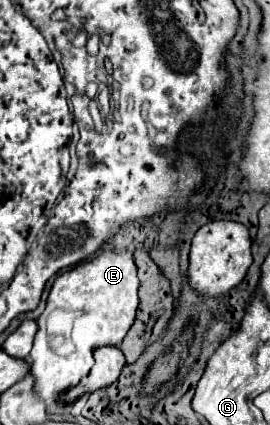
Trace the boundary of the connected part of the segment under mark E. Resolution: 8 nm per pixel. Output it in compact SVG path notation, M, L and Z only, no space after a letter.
M103 251L89 263L81 263L81 265L61 273L55 279L55 283L49 291L47 309L37 319L39 331L35 335L35 345L29 355L29 361L33 361L31 375L35 381L33 393L37 395L37 399L57 401L65 391L79 385L81 377L89 373L89 369L93 367L93 351L97 347L119 345L123 341L125 333L129 331L129 327L135 319L135 311L139 305L137 287L139 287L137 267L135 267L131 253L117 253L117 251Z

